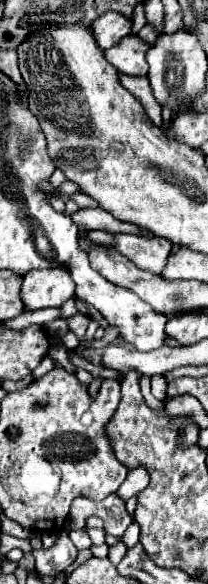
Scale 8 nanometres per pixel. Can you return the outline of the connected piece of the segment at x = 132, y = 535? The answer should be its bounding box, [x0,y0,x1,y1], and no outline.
[122,521,140,547]

